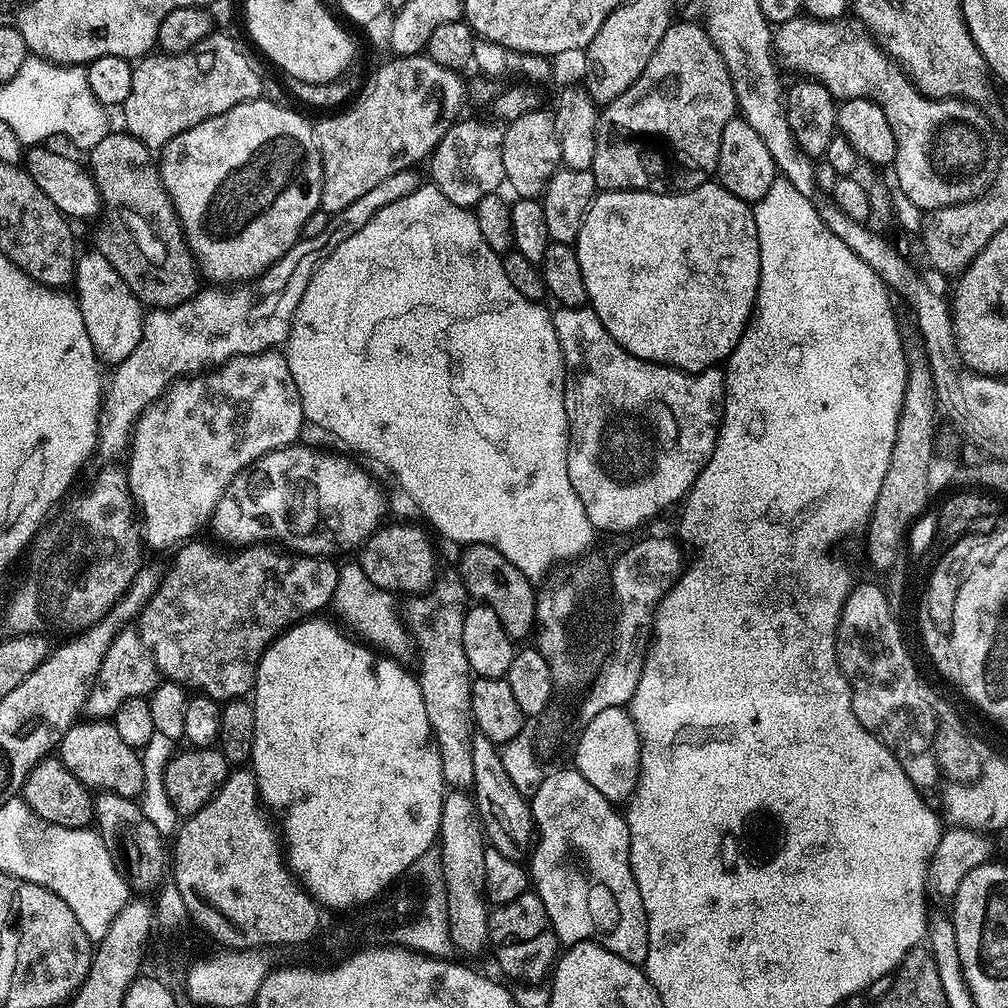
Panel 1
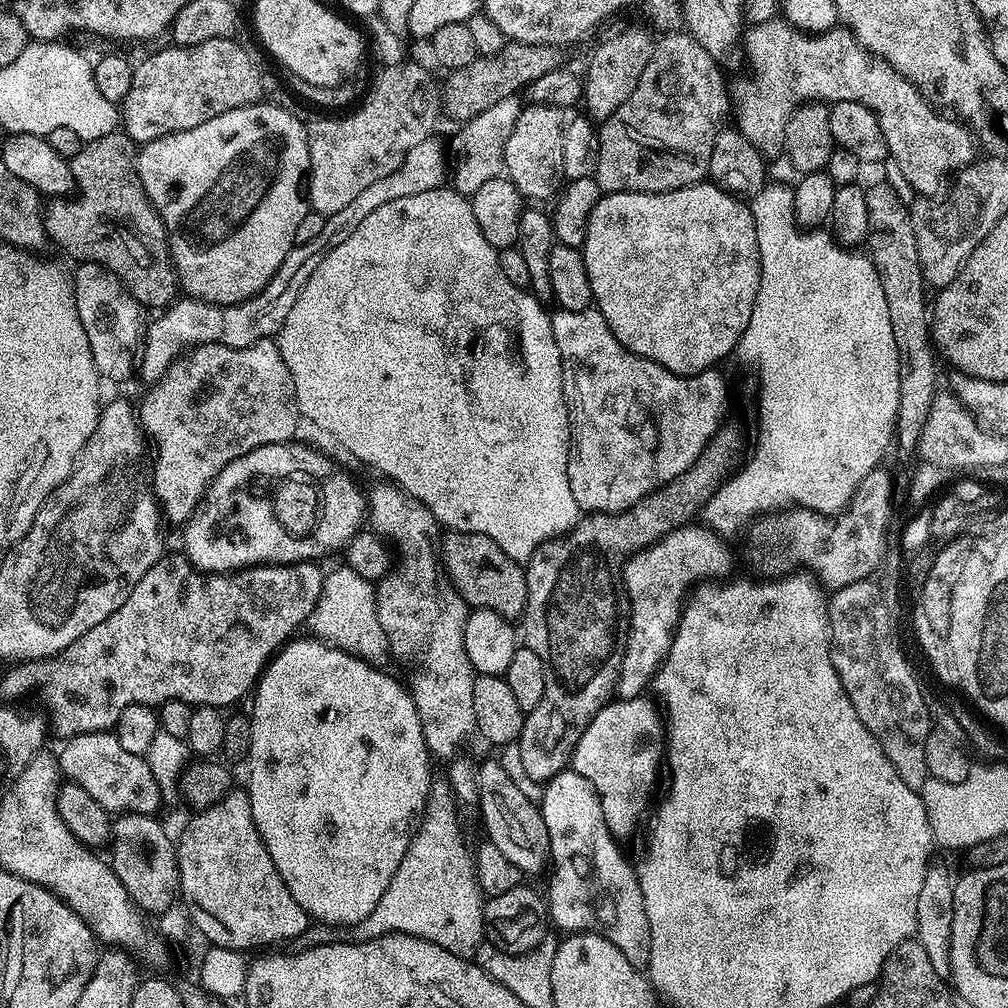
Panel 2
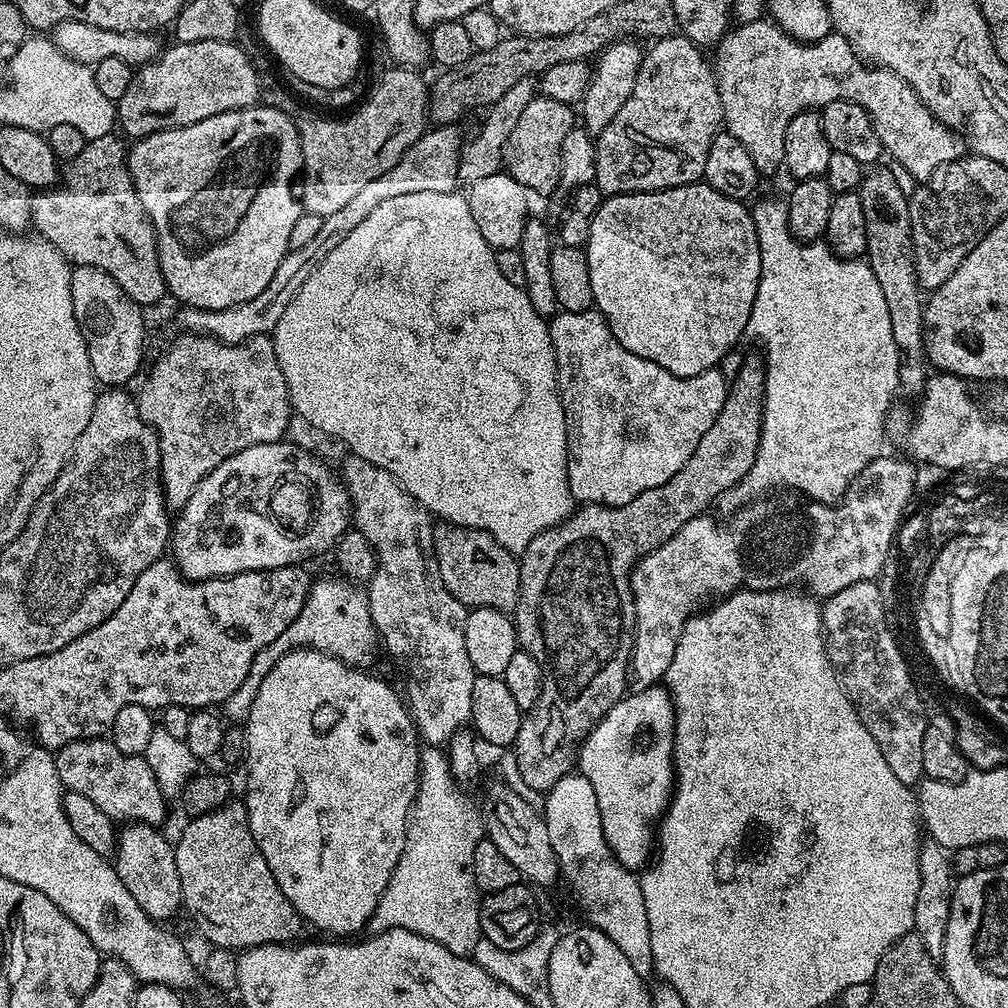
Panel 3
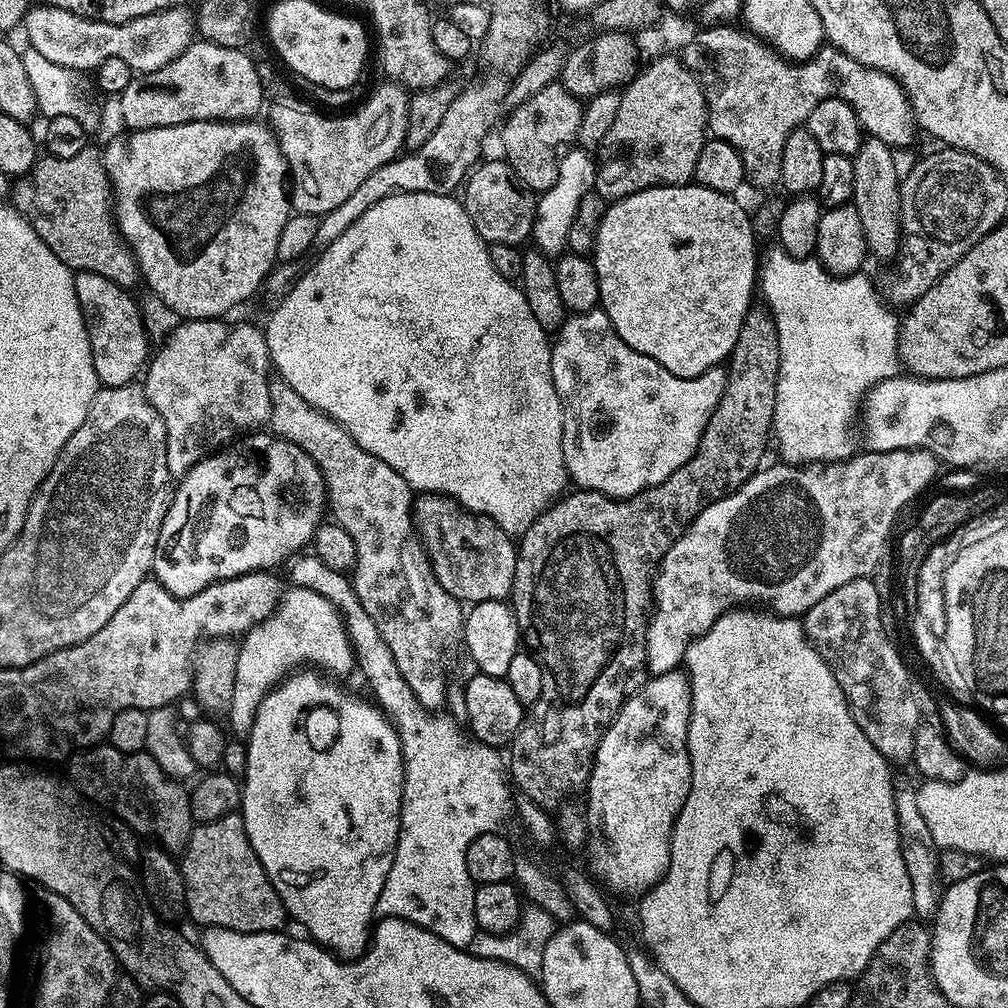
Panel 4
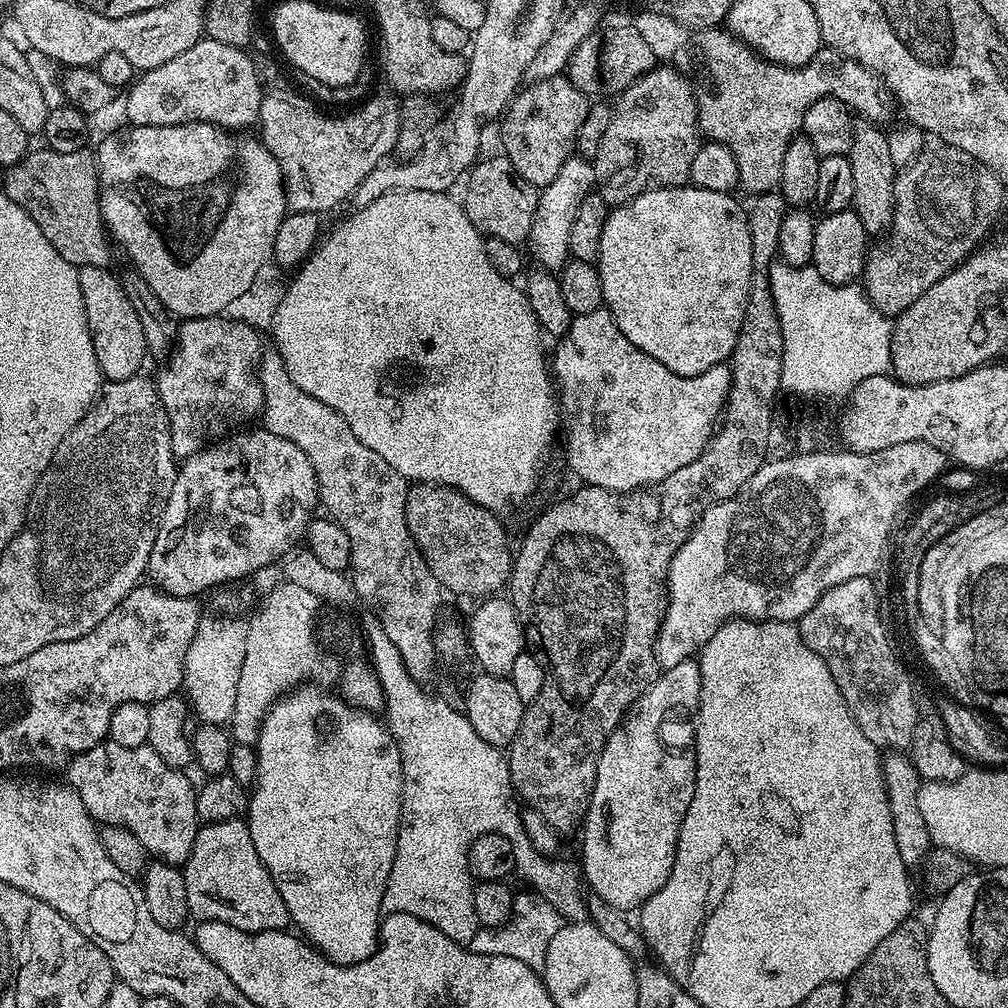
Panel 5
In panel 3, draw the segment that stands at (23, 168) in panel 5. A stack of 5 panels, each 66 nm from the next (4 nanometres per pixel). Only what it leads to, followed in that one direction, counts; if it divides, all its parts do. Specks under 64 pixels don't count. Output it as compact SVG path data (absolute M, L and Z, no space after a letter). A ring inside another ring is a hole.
M116 134L87 141L82 154L78 154L67 165L68 173L65 176L63 173L62 183L33 195L31 225L37 228L35 231L46 243L53 244L64 255L69 264L98 266L98 270L106 270L110 278L114 278L114 282L118 282L118 286L122 286L122 290L134 298L136 304L143 306L158 302L166 294L166 289L156 249L156 231L142 210L142 202L138 202L136 187L128 169L129 149L126 144L124 148L123 142Z

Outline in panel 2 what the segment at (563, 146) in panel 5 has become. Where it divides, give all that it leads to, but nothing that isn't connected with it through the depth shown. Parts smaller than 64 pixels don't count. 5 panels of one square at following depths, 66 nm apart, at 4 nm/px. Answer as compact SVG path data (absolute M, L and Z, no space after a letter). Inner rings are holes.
M528 104L521 107L514 131L506 138L504 151L504 172L525 201L551 201L562 184L562 138L566 112L563 108L551 108L541 104Z

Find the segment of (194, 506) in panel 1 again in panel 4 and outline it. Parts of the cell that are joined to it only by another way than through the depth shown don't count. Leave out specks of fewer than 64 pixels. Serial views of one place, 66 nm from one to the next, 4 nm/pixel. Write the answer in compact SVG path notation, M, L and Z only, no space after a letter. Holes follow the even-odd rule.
M223 319L215 320L181 320L179 324L171 329L172 332L164 340L164 345L160 349L155 349L154 355L149 359L146 365L146 371L142 376L142 387L144 396L150 402L162 418L166 426L166 466L170 466L170 474L174 478L183 478L196 464L202 462L213 452L219 452L222 448L227 448L233 442L255 433L257 430L269 423L272 418L272 386L273 381L268 380L268 372L273 371L270 350L266 346L266 338L259 327L255 328L252 324L224 324Z

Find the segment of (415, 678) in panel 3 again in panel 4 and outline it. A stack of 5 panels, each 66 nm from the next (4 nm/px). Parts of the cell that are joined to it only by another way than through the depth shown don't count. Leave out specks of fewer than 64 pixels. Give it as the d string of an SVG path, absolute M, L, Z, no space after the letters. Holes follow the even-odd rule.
M273 383L272 404L271 431L281 440L288 440L310 454L310 458L320 467L324 484L328 487L331 519L340 524L350 538L354 538L356 566L350 579L352 589L358 594L358 602L362 602L362 610L366 610L374 626L378 626L382 642L390 646L390 654L402 678L406 678L406 686L414 690L414 698L418 698L421 706L429 710L443 709L440 707L448 696L448 659L456 647L461 647L466 612L461 601L442 590L442 582L438 582L432 560L420 541L414 519L414 489L405 482L402 474L390 470L382 458L374 458L374 454L362 450L362 446L350 438L341 424L334 422L324 412L311 408L298 394L294 394L288 384Z

